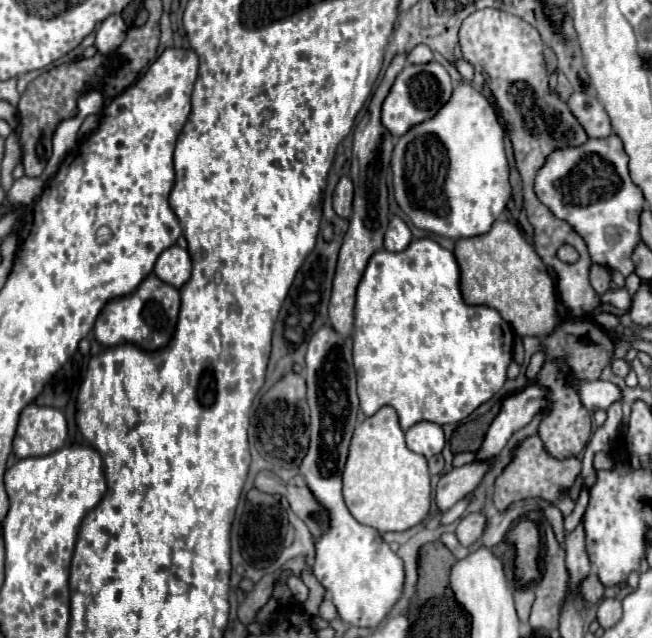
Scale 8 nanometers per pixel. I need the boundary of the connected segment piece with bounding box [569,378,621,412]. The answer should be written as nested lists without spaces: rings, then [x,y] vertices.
[[[569,378],[571,382],[579,384],[579,394],[589,412],[595,410],[607,410],[613,402],[621,400],[621,390],[613,382],[605,380],[593,380],[593,382],[577,382],[575,378]]]

